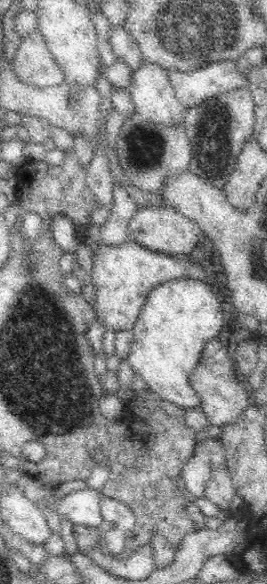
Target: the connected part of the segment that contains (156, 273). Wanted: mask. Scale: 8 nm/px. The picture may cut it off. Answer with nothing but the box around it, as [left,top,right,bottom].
[86,241,207,332]

